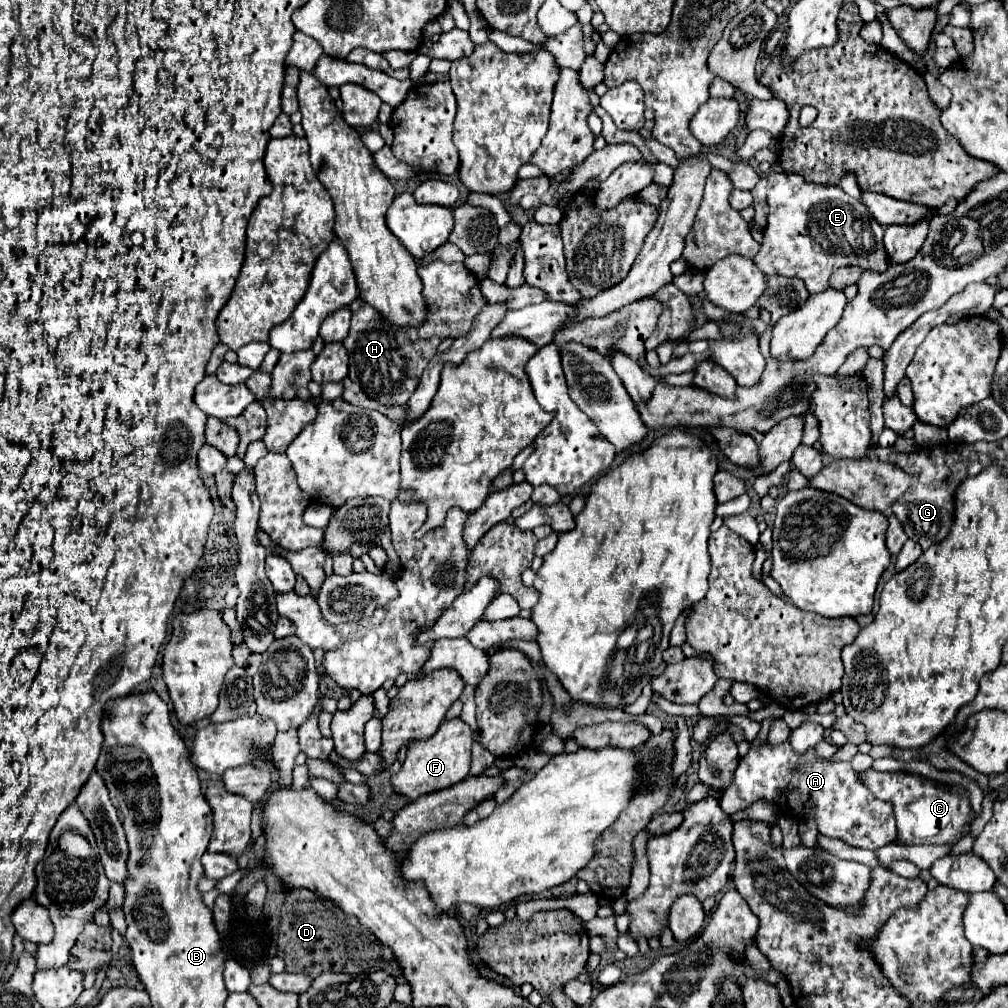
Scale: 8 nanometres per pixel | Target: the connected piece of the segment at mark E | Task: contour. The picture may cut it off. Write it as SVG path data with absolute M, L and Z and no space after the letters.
M773 170L767 174L767 202L769 202L769 218L763 230L763 244L753 262L767 276L795 276L801 278L811 294L823 292L829 288L829 276L833 270L841 266L857 266L871 268L875 272L883 272L889 268L887 252L883 250L883 226L871 216L871 212L859 200L845 194L839 186L819 186L807 184L799 174L787 174L781 170Z

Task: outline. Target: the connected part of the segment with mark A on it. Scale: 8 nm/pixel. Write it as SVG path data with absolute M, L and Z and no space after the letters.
M765 744L751 748L749 754L739 762L735 772L735 784L725 790L721 808L727 814L745 810L755 800L765 798L779 806L779 810L791 810L797 818L813 816L821 834L839 838L851 846L879 850L897 840L895 816L891 802L875 798L855 776L849 762L815 760L815 750L807 754L793 752L791 744L781 746Z

